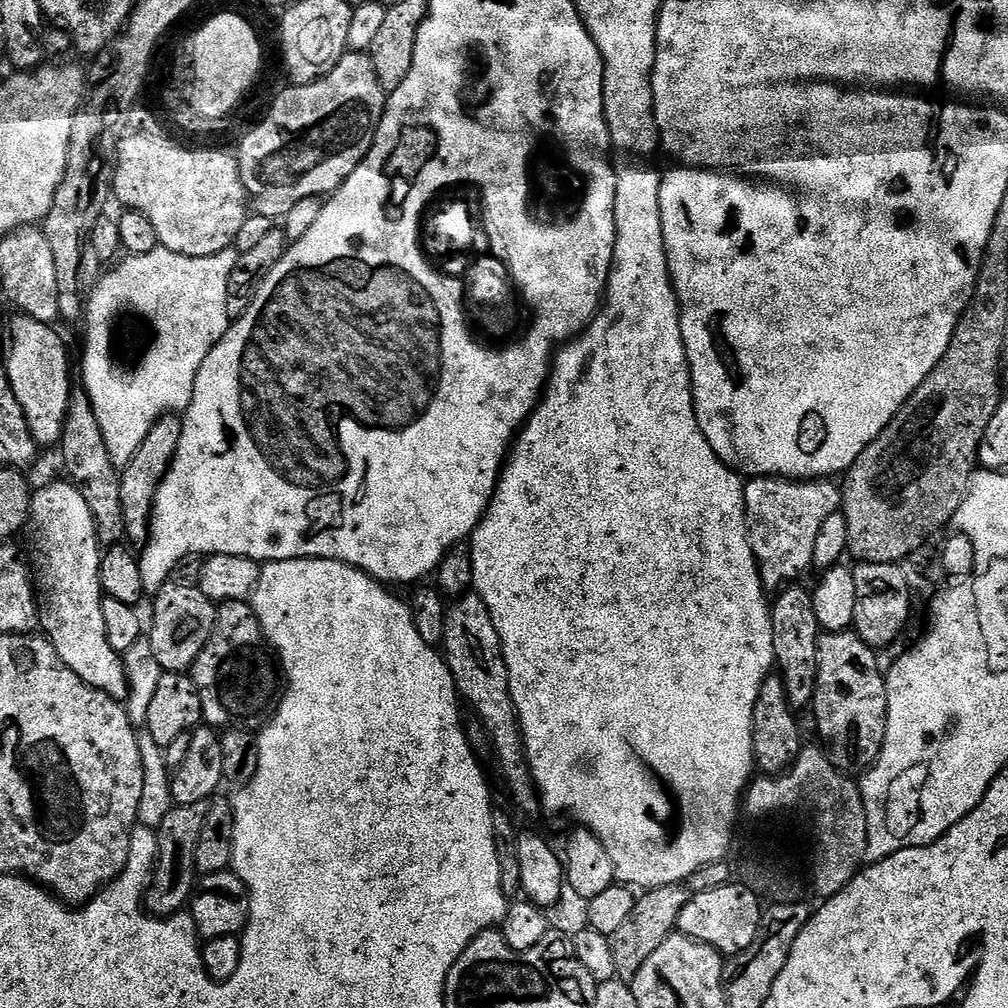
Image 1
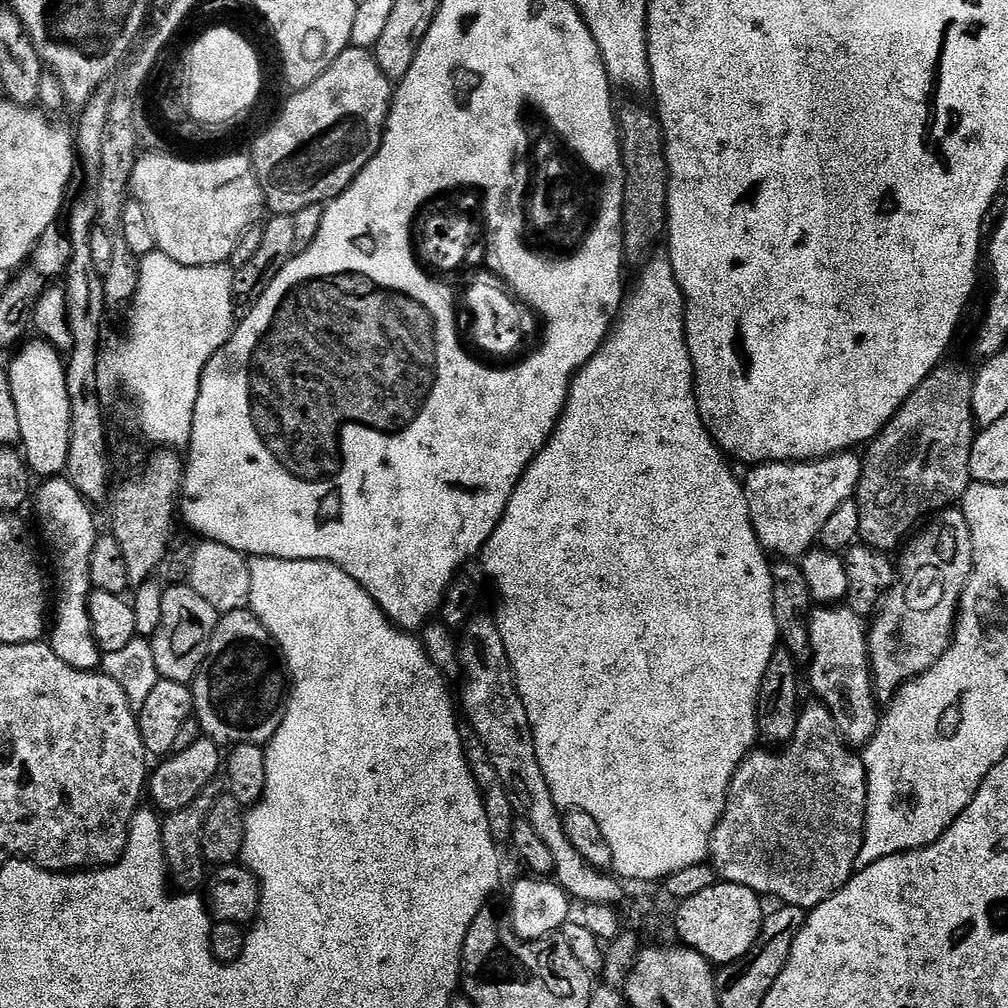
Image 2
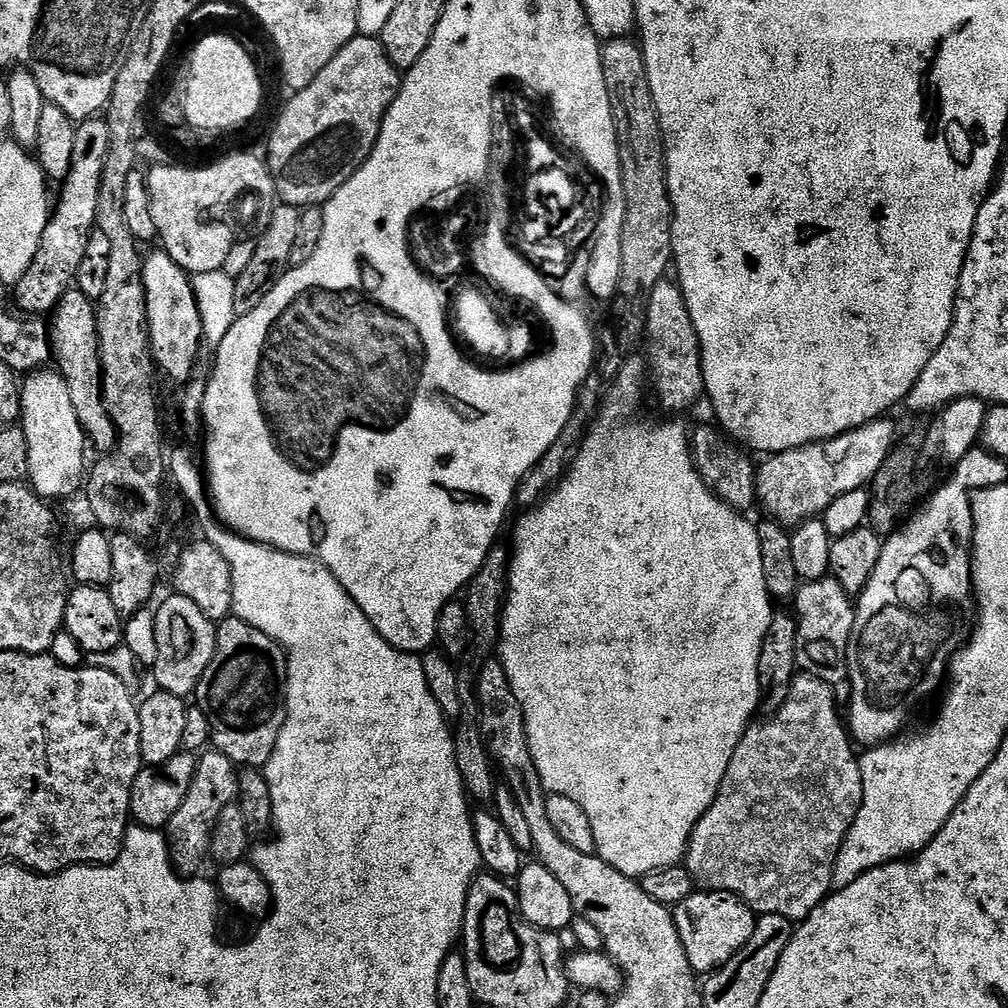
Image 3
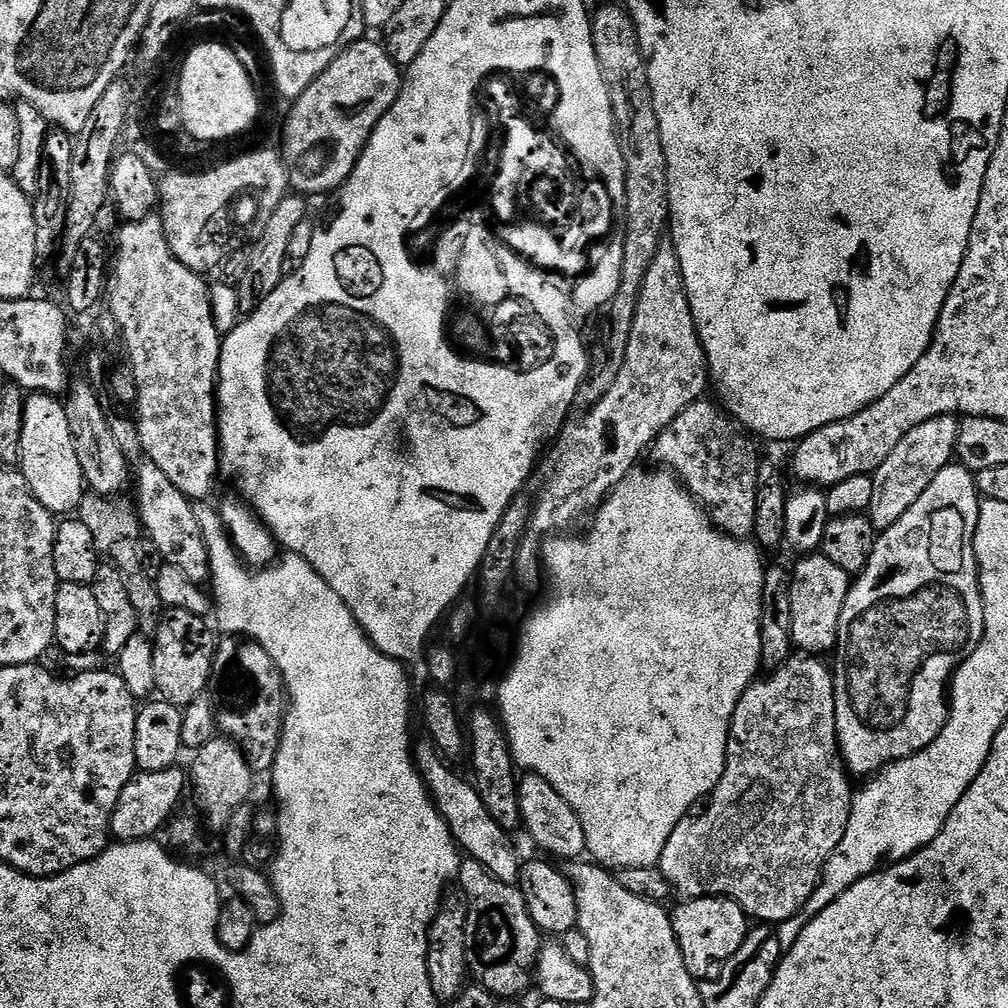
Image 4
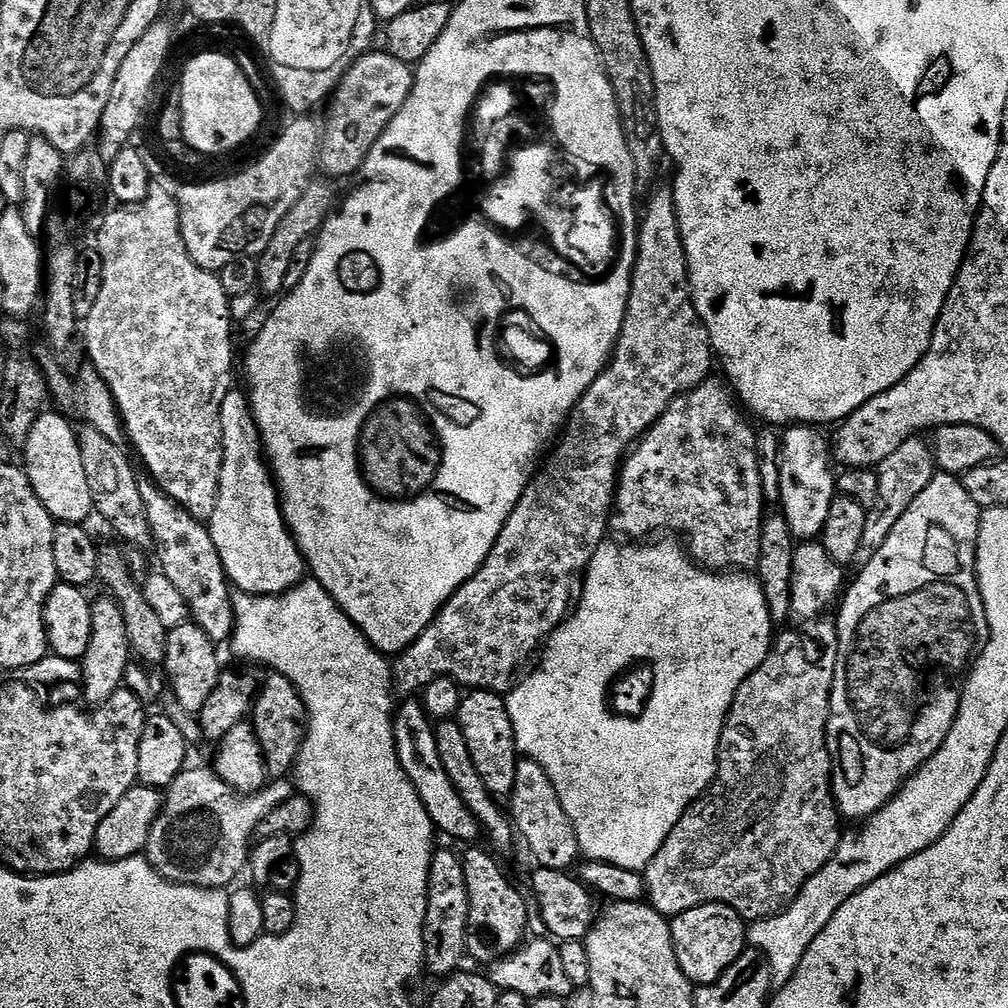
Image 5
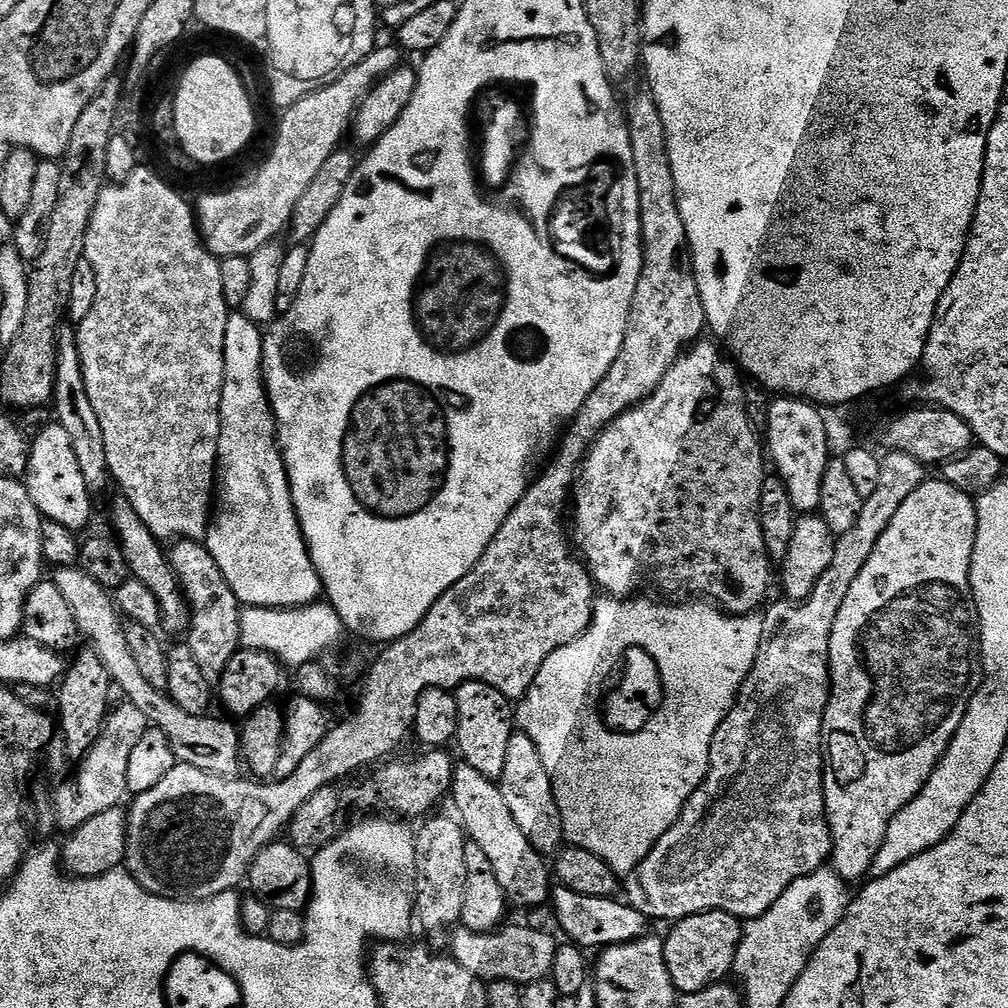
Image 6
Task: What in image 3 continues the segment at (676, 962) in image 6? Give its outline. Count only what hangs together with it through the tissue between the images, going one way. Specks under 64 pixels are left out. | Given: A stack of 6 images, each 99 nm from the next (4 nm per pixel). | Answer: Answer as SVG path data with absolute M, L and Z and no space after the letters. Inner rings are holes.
M697 890L686 902L675 905L676 929L678 938L686 950L686 958L692 971L697 974L711 974L724 968L750 942L758 919L752 907L740 897L729 892L709 892Z

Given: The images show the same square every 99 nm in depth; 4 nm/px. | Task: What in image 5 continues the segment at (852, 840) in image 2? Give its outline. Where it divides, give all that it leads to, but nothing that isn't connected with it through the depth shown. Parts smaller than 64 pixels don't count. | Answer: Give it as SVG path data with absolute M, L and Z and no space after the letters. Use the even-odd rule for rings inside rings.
M817 618L796 626L800 628L785 627L781 631L785 632L781 636L779 633L773 639L766 662L762 662L762 666L758 666L758 670L754 670L754 674L750 674L746 682L742 682L732 708L726 714L716 755L716 778L711 788L685 810L680 821L674 826L674 830L670 830L666 842L662 842L658 854L654 854L648 867L643 869L647 903L658 909L663 916L671 918L686 910L694 910L694 906L703 904L729 904L739 916L744 917L748 922L774 916L792 903L805 882L814 874L818 874L822 866L826 866L826 862L840 845L842 817L836 807L836 800L832 796L832 755L828 753L828 712L832 708L830 698L838 662L838 634L835 619L824 619L828 618Z

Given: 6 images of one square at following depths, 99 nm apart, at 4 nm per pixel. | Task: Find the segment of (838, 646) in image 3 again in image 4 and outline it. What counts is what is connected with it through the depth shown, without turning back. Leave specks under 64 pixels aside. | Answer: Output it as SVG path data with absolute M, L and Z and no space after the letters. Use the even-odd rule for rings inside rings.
M808 554L791 569L791 610L794 617L793 645L804 654L824 654L837 647L840 638L842 610L846 606L848 591L852 589L853 577L842 566L834 566L830 558L822 554Z

